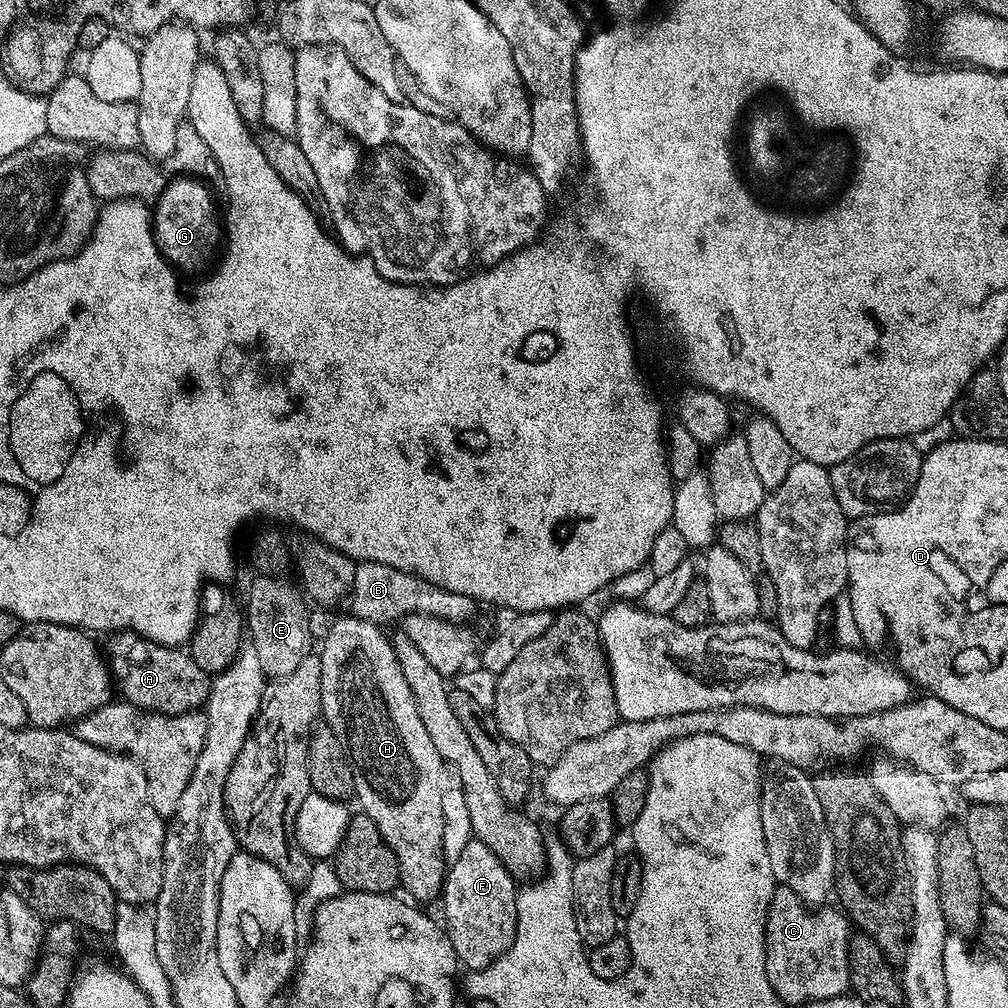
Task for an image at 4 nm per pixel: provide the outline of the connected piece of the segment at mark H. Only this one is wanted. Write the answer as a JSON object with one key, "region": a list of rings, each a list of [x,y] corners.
{"region":[[[345,614],[325,634],[324,649],[319,649],[318,655],[322,662],[322,720],[338,734],[338,742],[342,742],[352,764],[355,799],[360,799],[363,815],[372,819],[390,850],[394,850],[400,867],[400,884],[413,896],[409,897],[416,902],[432,900],[435,896],[437,899],[444,891],[446,875],[442,850],[442,778],[446,765],[438,750],[434,750],[426,726],[422,726],[418,706],[414,706],[414,694],[402,675],[389,633],[379,624]]]}

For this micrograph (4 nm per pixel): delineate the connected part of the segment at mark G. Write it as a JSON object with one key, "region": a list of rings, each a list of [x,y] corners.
{"region":[[[179,175],[167,181],[165,189],[154,203],[152,221],[156,245],[165,260],[177,269],[196,270],[202,267],[207,253],[218,238],[214,202],[207,188],[196,177]]]}

